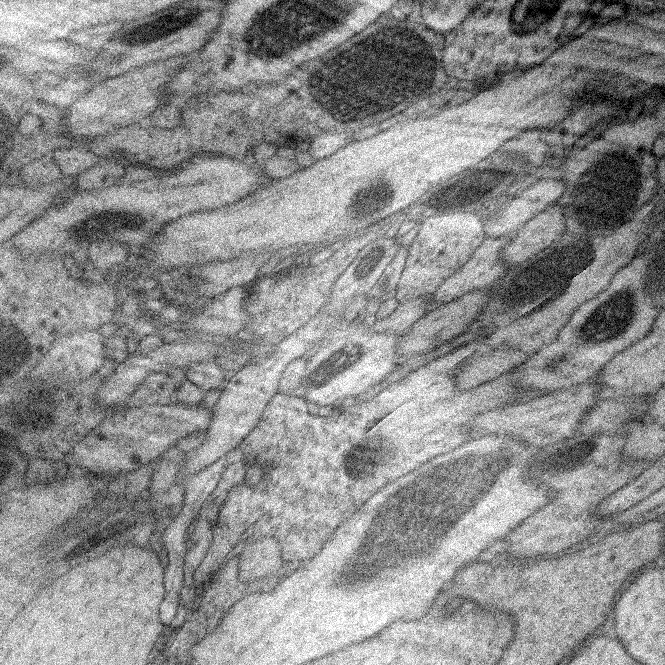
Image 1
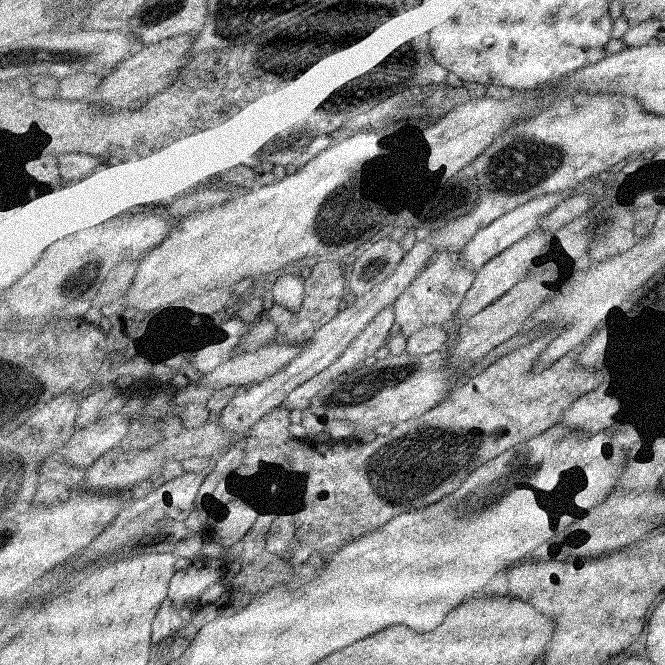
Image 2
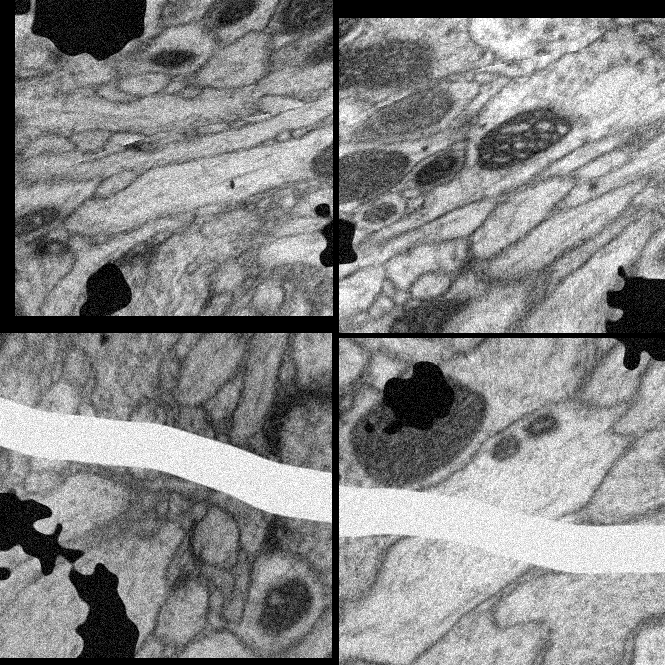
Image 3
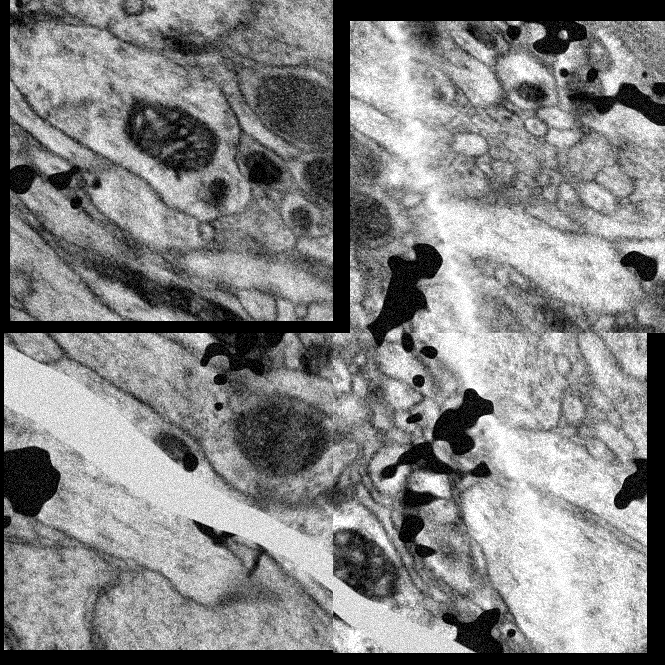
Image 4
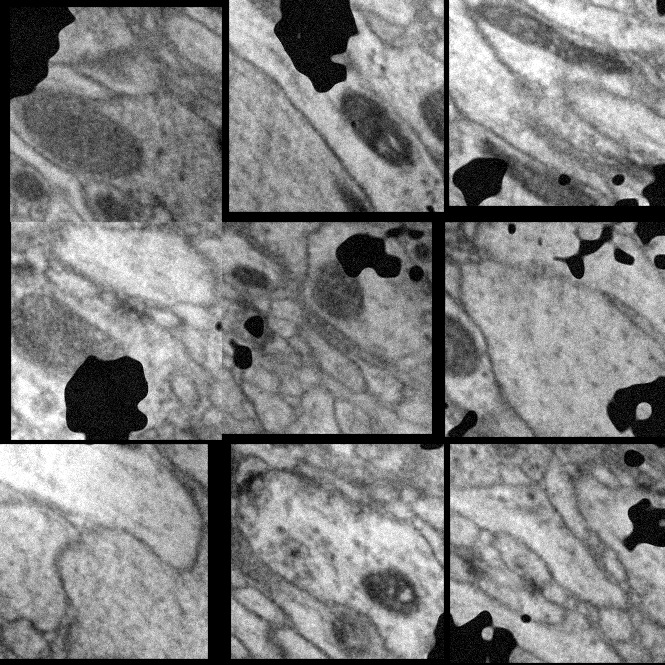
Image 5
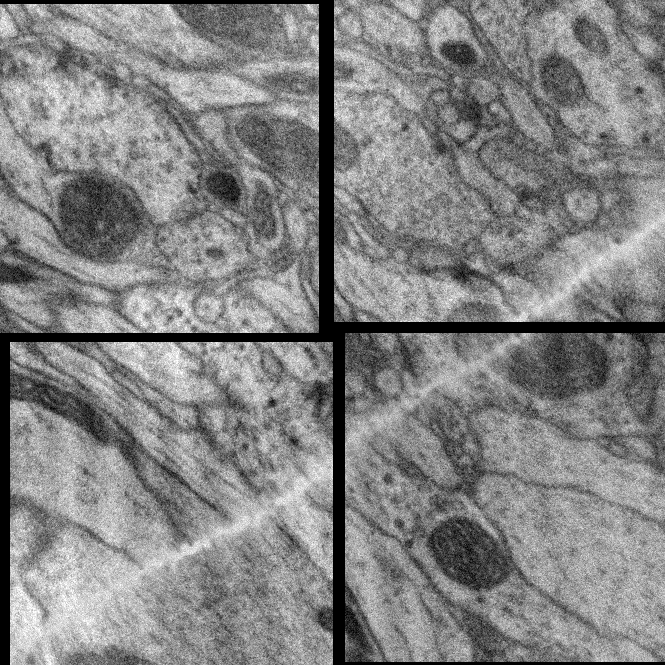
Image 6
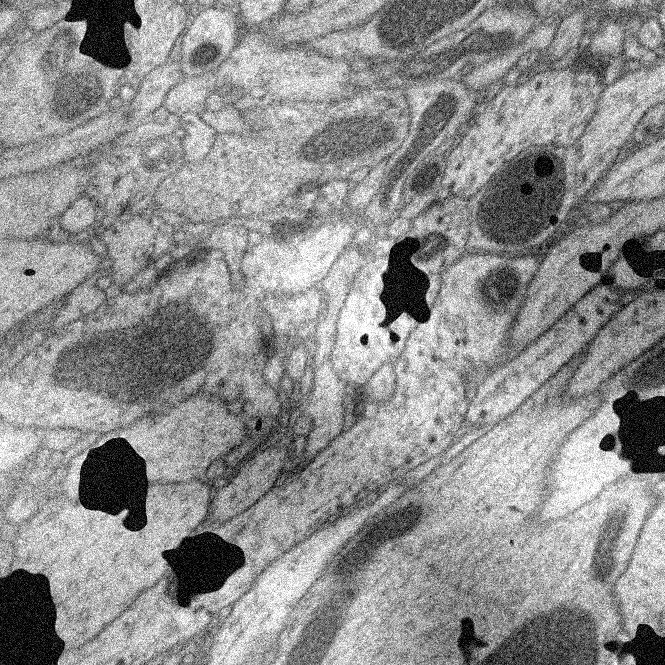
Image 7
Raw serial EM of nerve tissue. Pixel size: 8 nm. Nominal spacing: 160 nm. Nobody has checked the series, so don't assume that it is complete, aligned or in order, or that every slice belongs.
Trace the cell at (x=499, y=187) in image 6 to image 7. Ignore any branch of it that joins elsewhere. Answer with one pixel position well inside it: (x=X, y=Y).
(x=200, y=135)

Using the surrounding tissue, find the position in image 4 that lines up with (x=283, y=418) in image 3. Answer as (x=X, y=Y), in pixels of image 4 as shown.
(x=359, y=430)

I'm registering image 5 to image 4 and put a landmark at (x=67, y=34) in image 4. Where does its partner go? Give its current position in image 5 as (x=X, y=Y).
(x=303, y=492)

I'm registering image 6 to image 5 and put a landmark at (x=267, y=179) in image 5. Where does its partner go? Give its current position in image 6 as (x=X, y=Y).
(x=282, y=639)

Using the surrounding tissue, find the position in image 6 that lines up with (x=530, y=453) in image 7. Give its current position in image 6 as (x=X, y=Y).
(x=140, y=468)

